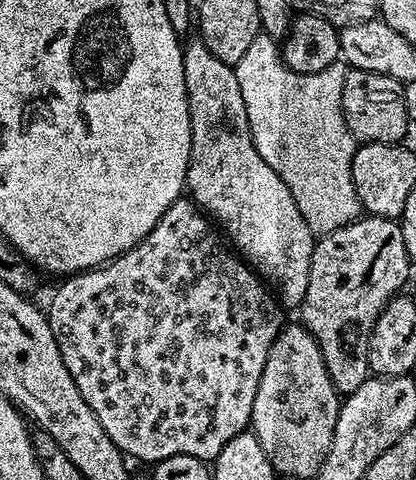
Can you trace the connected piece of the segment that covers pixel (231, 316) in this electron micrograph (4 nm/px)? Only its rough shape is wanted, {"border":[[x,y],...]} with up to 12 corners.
{"border":[[191,199],[46,305],[125,458],[212,463],[286,313]]}

